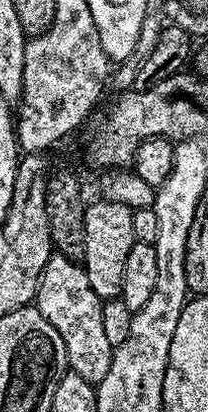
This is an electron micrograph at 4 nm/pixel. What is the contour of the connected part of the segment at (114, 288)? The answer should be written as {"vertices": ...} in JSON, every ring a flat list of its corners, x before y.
{"vertices":[[103,197,87,202,84,213,84,245,86,258,84,268,88,282,97,297,103,301,119,298,124,285,124,261,128,261,128,253,132,253,135,243,132,233,132,217,135,210,128,205,120,204]]}

